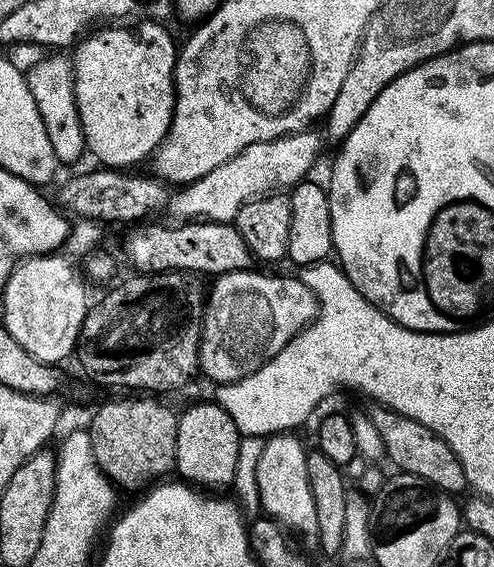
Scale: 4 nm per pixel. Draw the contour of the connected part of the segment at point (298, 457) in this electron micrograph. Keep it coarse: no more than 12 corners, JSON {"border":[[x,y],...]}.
{"border":[[291,432],[264,441],[260,508],[310,543],[318,518],[309,450]]}

